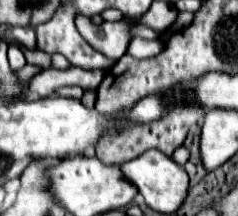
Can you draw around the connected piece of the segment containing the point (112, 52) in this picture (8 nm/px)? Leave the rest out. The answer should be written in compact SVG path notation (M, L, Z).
M82 16L76 20L78 32L86 42L90 42L94 48L98 48L106 58L118 60L122 54L126 54L126 48L132 40L132 24L128 22L106 22L106 32L96 26L90 18Z

